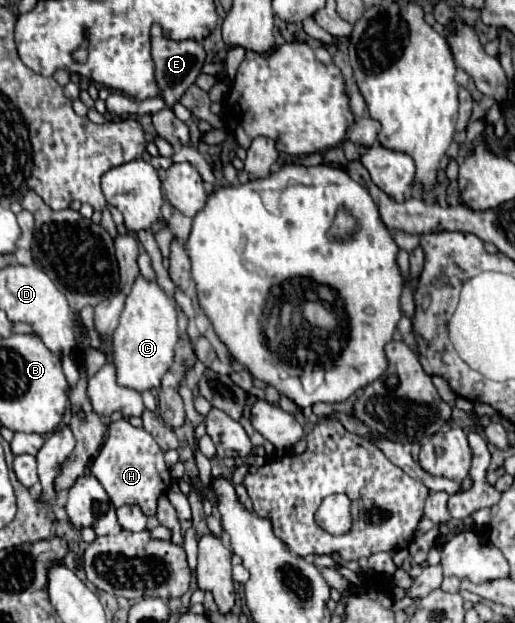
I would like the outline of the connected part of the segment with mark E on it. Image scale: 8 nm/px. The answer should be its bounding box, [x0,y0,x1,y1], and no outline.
[152,24,206,108]

